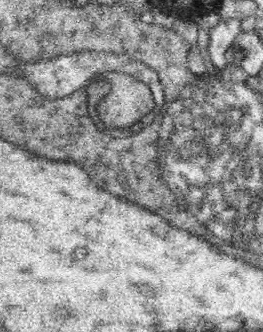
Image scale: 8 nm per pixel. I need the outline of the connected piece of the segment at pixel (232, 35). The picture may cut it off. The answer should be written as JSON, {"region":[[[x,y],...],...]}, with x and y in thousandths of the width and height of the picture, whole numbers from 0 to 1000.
{"region":[[[894,48],[840,60],[825,78],[795,93],[795,169],[817,205],[848,205],[867,190],[863,151],[886,139],[905,108],[924,102],[920,51]]]}

